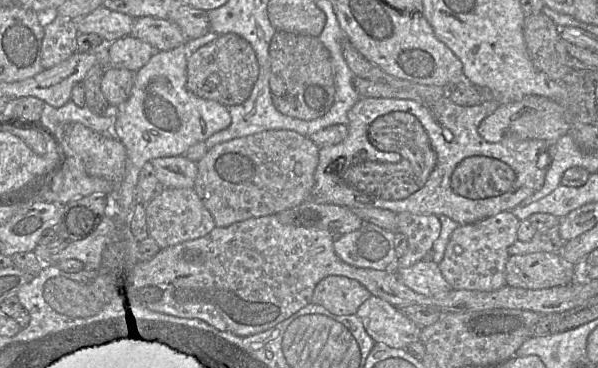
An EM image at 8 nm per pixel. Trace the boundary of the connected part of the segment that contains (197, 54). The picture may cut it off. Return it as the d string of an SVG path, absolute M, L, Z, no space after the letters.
M236 34L219 35L192 53L187 60L186 88L193 95L225 107L245 102L258 78L259 68L251 45Z

